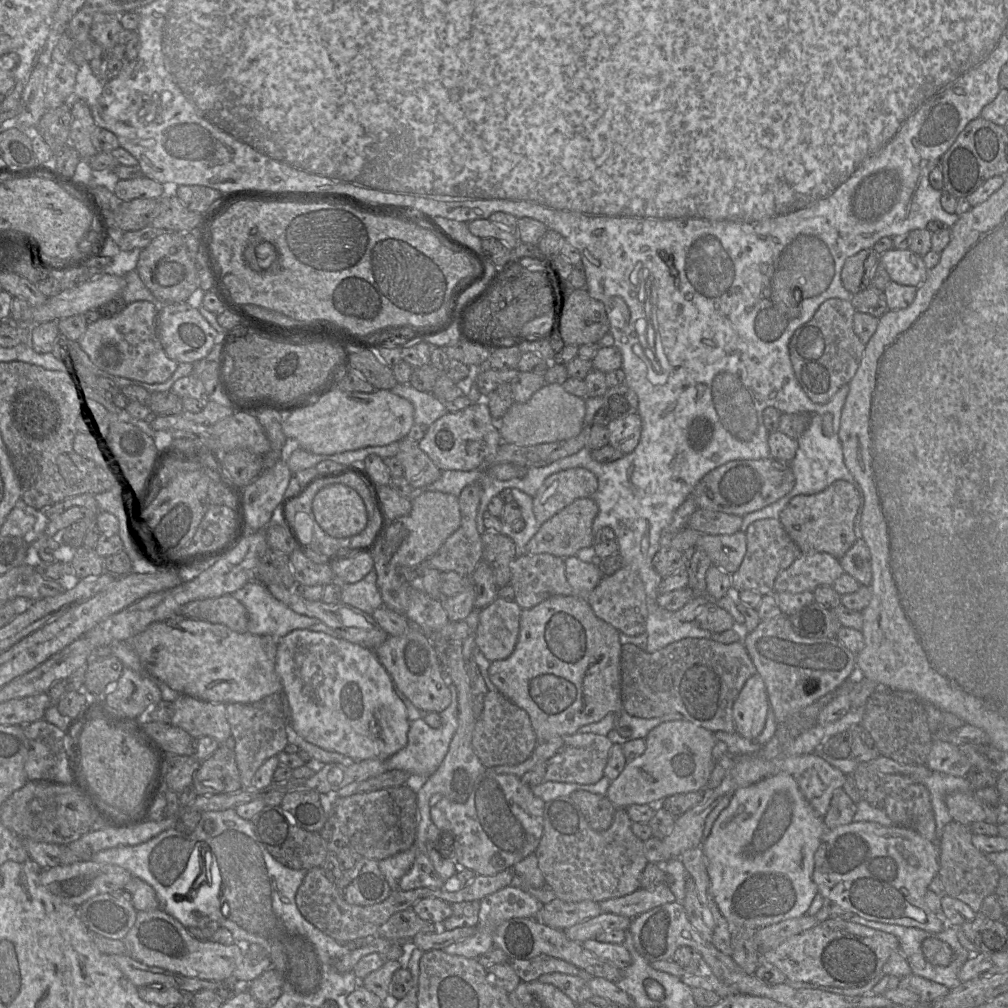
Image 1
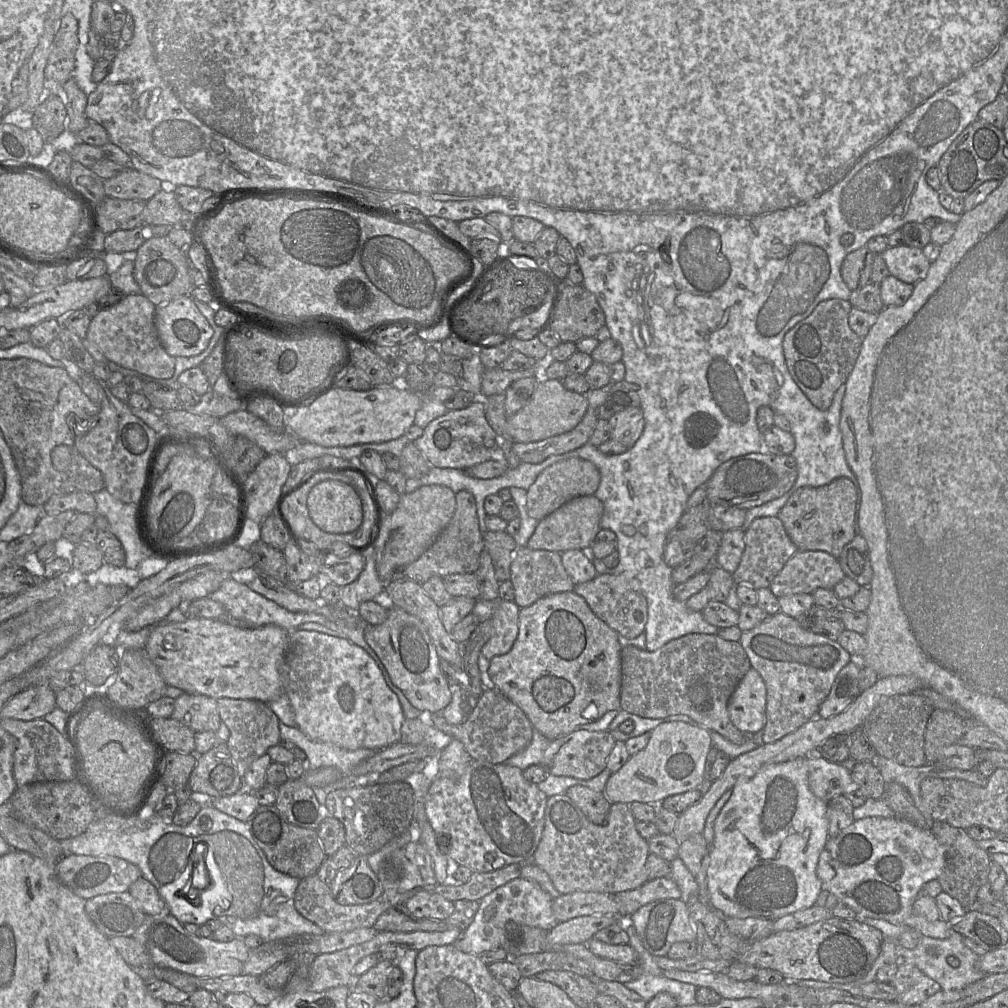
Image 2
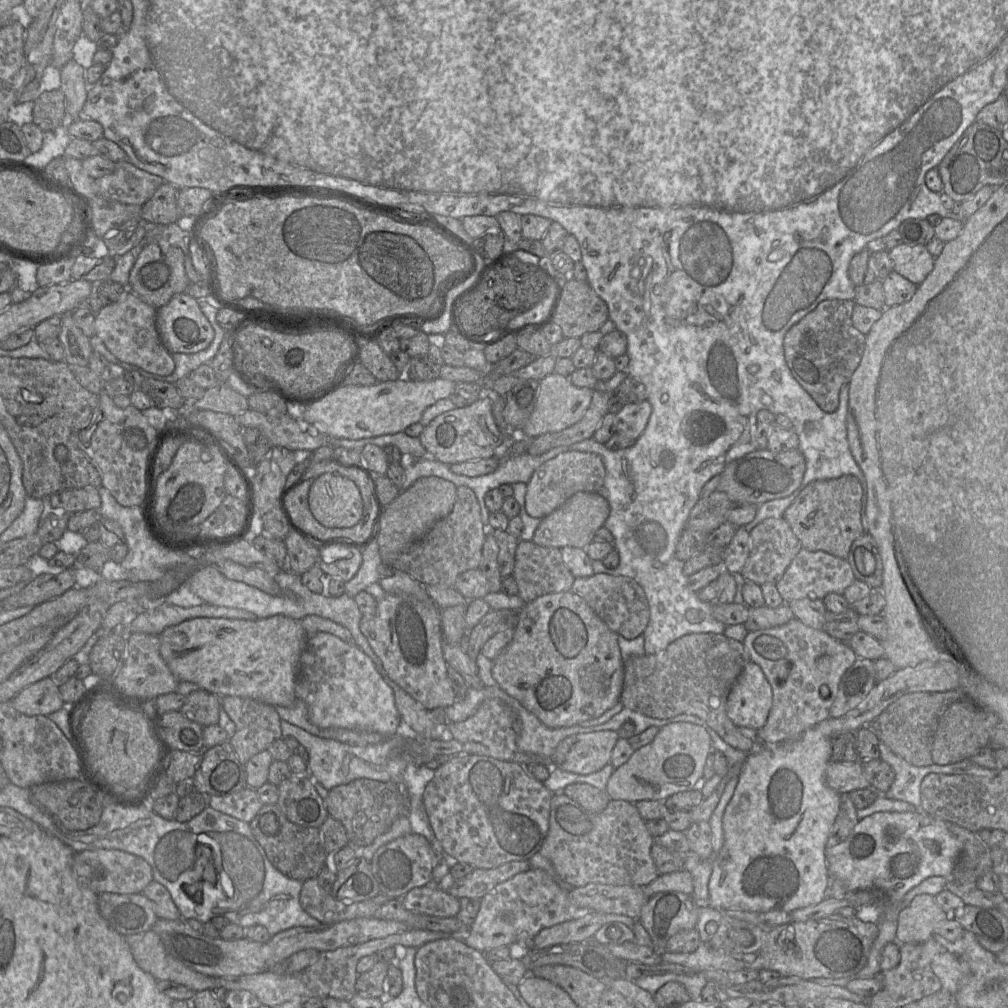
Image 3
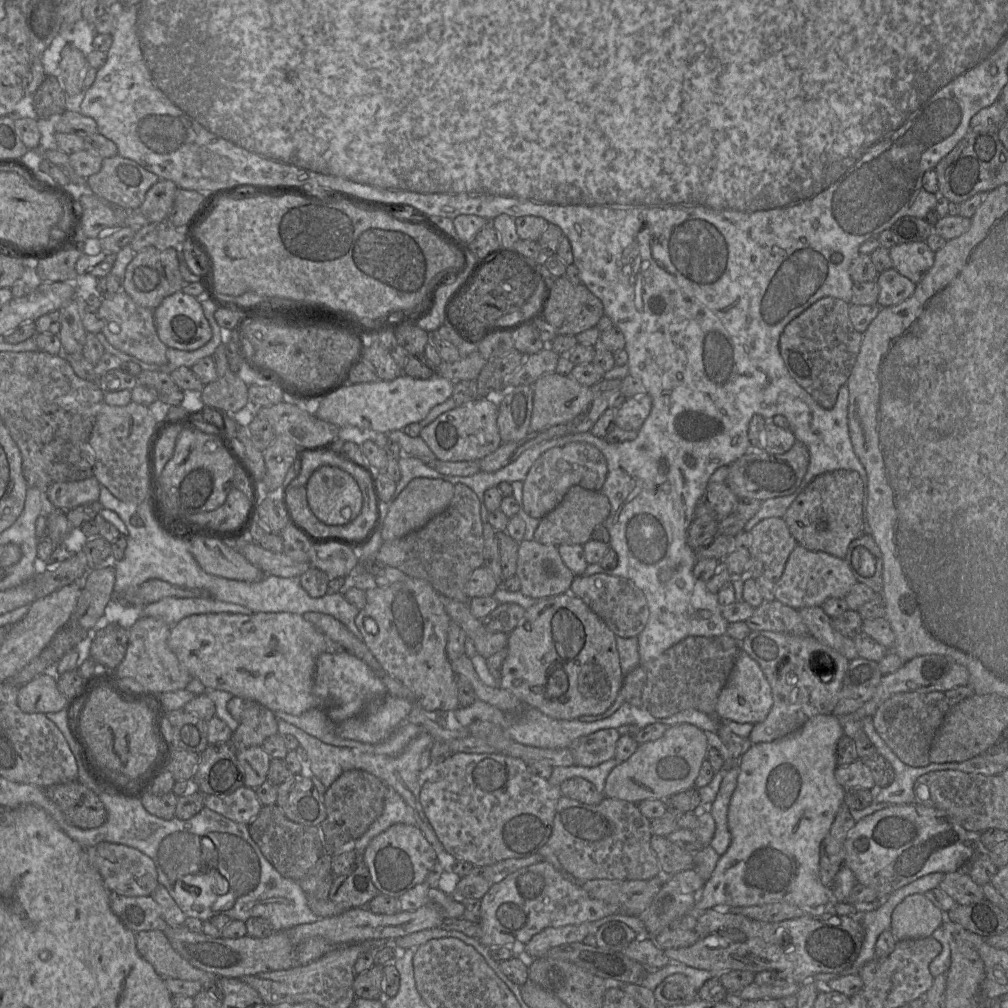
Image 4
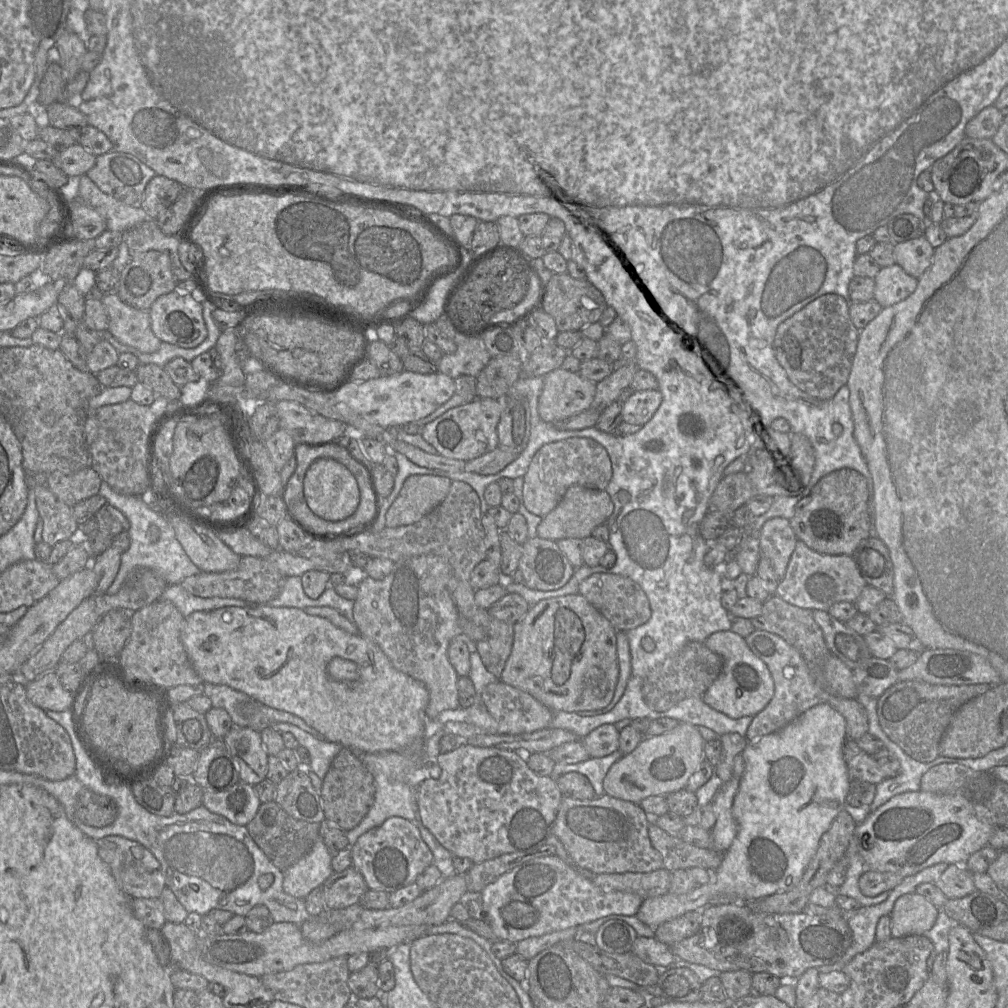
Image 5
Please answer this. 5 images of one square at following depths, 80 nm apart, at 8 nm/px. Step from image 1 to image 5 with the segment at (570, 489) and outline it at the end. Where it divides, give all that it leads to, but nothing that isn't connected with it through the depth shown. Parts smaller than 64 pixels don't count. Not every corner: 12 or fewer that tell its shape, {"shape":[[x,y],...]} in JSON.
{"shape":[[591,438],[548,443],[524,475],[526,509],[541,518],[573,486],[605,490],[606,449]]}

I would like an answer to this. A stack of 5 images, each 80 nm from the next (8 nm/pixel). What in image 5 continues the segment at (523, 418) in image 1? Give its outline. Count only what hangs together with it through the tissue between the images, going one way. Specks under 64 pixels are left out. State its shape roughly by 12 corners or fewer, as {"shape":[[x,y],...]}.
{"shape":[[562,368],[546,374],[540,418],[590,409],[596,384]]}

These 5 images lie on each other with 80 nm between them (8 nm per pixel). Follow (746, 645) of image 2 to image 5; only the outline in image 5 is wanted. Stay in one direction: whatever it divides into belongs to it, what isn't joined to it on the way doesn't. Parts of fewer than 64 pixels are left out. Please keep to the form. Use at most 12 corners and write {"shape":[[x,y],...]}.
{"shape":[[755,630],[744,639],[765,663],[772,699],[748,742],[782,729],[832,696],[857,698],[835,655],[810,672],[798,650]]}

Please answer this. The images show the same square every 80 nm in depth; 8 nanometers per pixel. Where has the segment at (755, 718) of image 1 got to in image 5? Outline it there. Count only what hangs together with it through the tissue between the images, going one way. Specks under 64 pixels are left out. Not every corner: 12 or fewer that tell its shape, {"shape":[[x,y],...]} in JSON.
{"shape":[[731,630],[704,644],[723,668],[702,701],[732,719],[773,697],[765,663]]}

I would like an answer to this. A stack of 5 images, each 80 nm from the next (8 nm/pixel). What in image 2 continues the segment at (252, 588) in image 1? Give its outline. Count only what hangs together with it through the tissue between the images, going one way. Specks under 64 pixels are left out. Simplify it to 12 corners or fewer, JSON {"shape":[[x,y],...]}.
{"shape":[[226,578],[208,597],[231,617],[254,628],[272,624],[293,631],[317,622],[338,630],[322,615],[291,612]]}

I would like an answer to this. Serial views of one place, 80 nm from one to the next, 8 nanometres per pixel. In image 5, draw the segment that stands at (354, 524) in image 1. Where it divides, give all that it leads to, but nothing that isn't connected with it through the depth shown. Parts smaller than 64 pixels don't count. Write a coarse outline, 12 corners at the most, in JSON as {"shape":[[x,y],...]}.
{"shape":[[331,458],[315,460],[304,498],[338,522],[358,508],[354,475]]}

